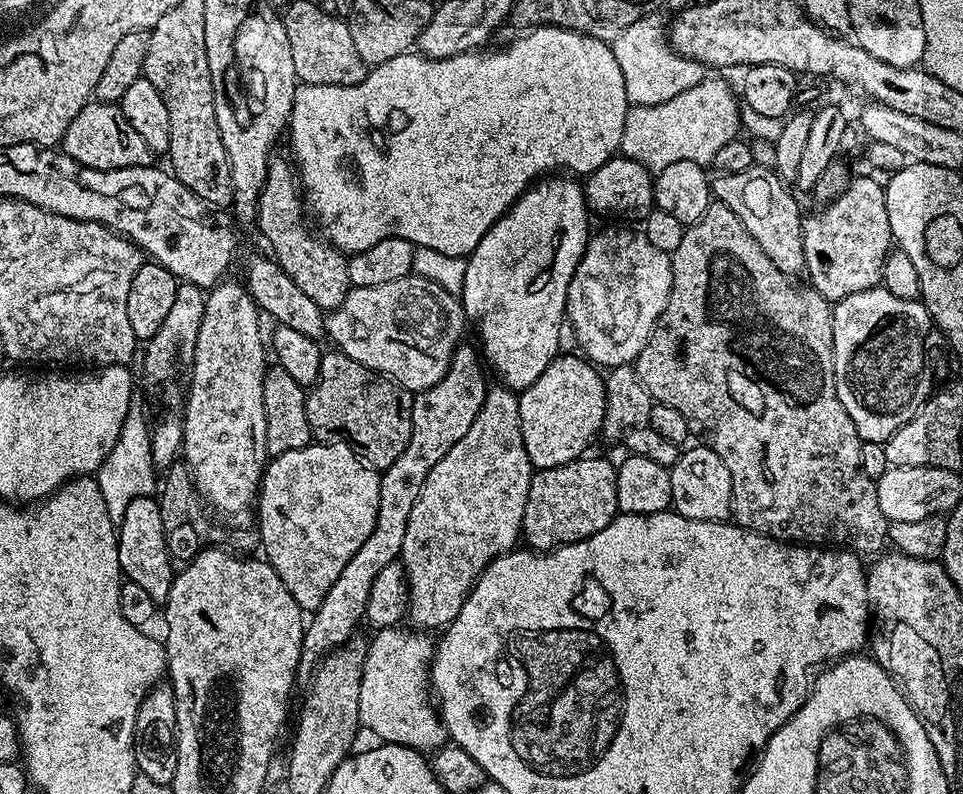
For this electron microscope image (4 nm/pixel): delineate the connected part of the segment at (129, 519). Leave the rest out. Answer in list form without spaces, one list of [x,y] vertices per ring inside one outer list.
[[[152,496],[134,498],[134,502],[126,506],[126,514],[122,514],[122,518],[118,521],[116,541],[118,542],[118,562],[121,573],[130,582],[143,586],[158,606],[165,604],[172,585],[174,561],[168,555],[166,534],[162,530],[159,499]]]

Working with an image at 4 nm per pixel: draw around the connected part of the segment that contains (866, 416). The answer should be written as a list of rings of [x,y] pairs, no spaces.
[[[882,286],[832,304],[832,357],[836,393],[861,441],[883,444],[927,402],[934,391],[928,365],[932,316],[920,300],[898,298]]]

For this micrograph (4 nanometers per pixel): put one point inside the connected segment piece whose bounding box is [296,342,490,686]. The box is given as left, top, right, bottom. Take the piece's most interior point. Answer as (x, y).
(442, 413)

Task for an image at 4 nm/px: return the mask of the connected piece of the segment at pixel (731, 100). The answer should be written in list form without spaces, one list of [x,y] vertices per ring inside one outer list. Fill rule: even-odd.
[[[705,78],[700,84],[660,105],[629,107],[626,126],[622,126],[619,155],[640,163],[652,174],[666,170],[666,166],[673,162],[708,166],[718,149],[737,139],[741,132],[741,105],[733,85],[731,88],[724,80]]]

